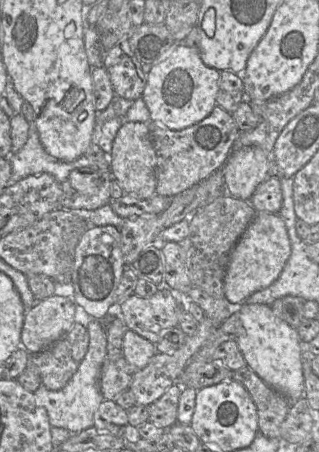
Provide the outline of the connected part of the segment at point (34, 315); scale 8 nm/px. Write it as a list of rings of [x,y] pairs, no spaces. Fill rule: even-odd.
[[[68,294],[39,300],[28,309],[21,332],[21,347],[37,353],[64,336],[74,325],[76,303]]]

